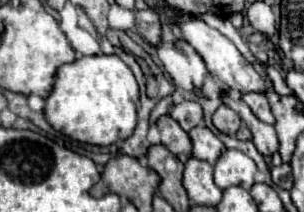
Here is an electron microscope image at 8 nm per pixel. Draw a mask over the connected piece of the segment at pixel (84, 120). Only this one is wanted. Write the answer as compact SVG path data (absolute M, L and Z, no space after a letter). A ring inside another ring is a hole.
M83 56L57 70L55 84L51 94L45 98L43 112L45 120L65 136L87 144L111 146L131 136L137 124L137 100L139 86L135 76L119 56Z

